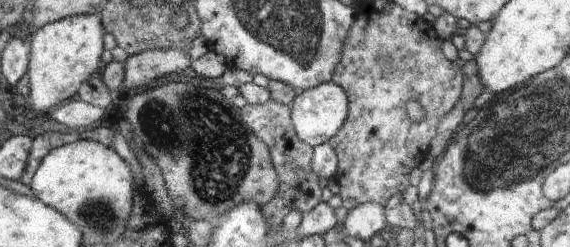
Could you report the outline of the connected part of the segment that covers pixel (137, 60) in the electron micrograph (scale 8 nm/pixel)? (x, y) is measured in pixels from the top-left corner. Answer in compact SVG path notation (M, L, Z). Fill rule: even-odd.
M176 48L146 50L128 56L125 61L124 89L146 87L163 75L188 71L191 60L189 54Z

